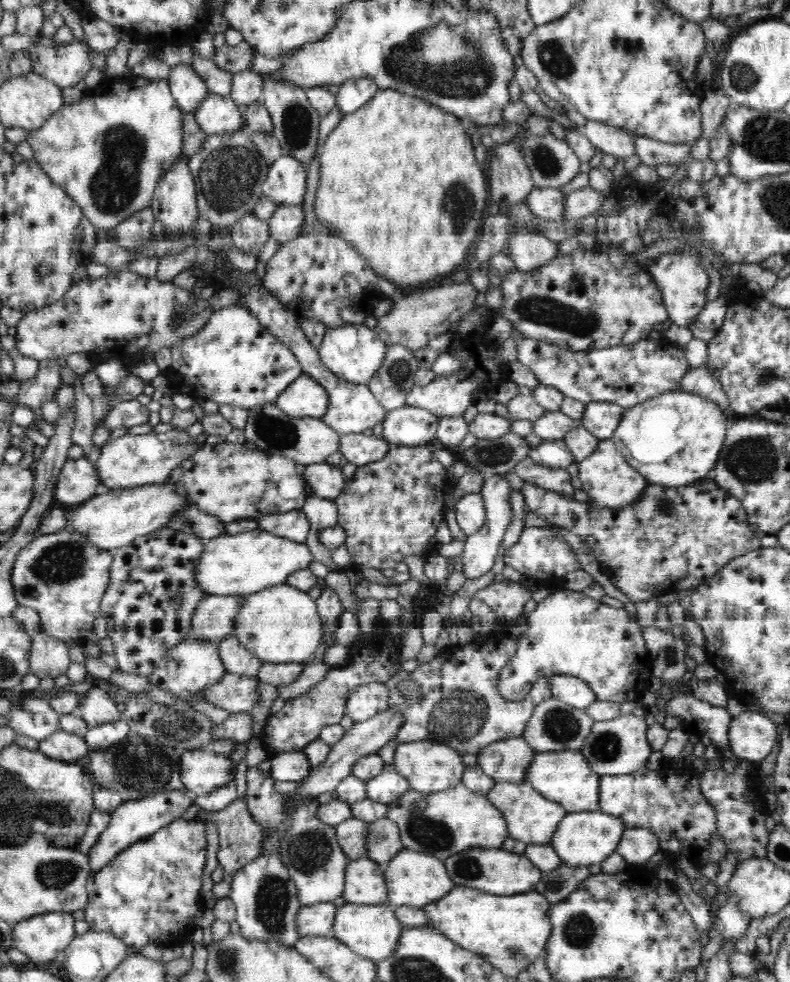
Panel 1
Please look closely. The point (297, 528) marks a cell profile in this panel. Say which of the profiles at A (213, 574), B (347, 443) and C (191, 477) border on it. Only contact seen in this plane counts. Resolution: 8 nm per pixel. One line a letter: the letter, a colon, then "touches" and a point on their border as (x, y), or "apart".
A: touches (280, 536)
B: apart
C: touches (278, 513)

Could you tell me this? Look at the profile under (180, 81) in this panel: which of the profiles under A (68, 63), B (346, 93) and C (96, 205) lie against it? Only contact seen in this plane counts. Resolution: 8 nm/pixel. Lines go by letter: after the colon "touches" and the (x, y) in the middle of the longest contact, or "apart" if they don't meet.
A: apart
B: apart
C: touches (173, 96)

